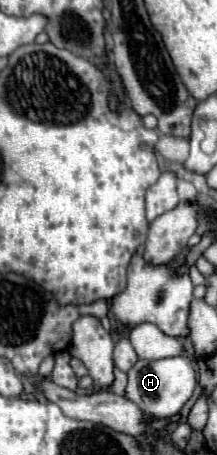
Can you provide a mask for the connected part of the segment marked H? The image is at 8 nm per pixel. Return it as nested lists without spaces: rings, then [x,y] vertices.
[[[178,355],[170,359],[158,359],[158,361],[144,361],[140,359],[132,371],[128,371],[128,387],[126,397],[134,401],[142,411],[154,415],[154,417],[170,417],[176,415],[184,403],[190,399],[192,391],[196,387],[196,371],[192,367],[192,361]]]

